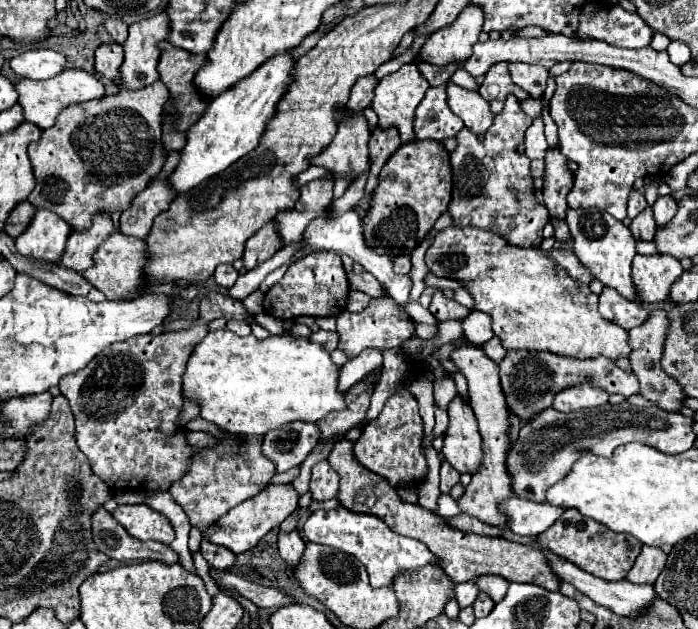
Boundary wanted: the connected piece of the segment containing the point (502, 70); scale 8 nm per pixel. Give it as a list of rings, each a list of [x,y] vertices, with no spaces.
[[[498,62],[496,66],[492,66],[488,70],[488,74],[484,76],[484,82],[480,84],[480,96],[484,100],[506,100],[508,94],[514,94],[518,100],[528,98],[528,94],[516,86],[508,74],[508,66],[506,62]]]

